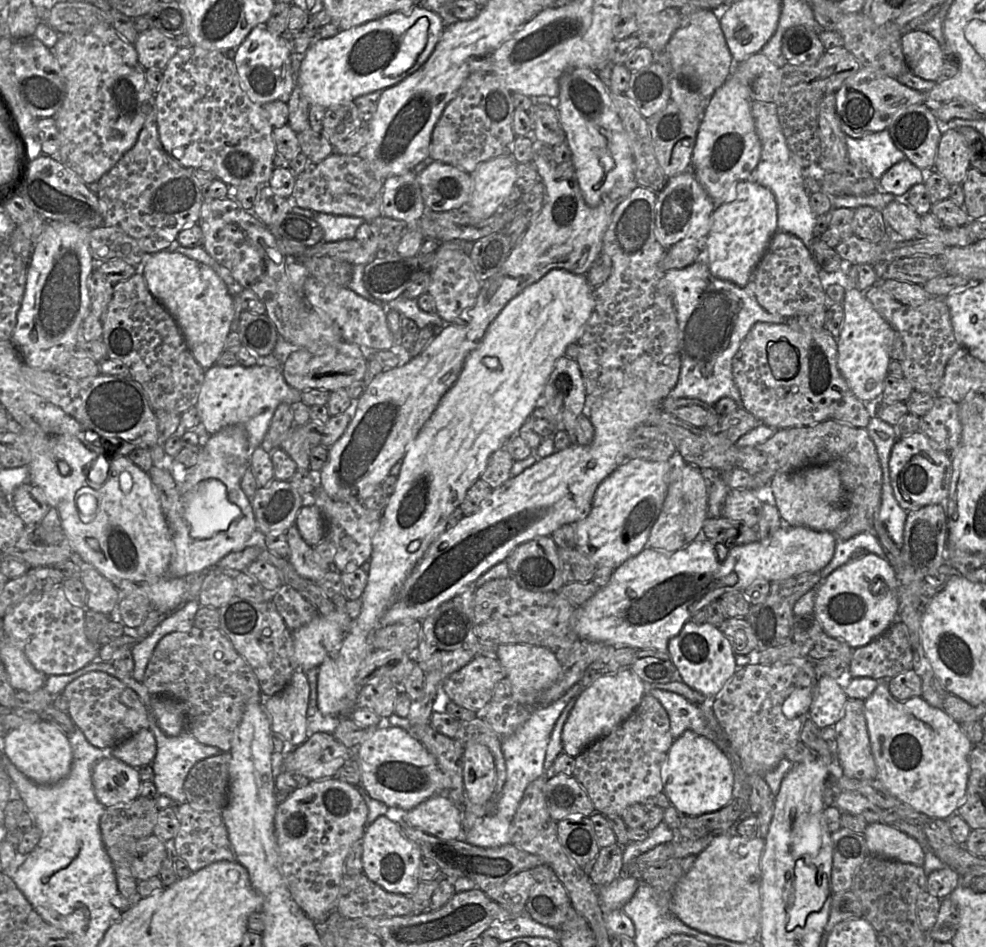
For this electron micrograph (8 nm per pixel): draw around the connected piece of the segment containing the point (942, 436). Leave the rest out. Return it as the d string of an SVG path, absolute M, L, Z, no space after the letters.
M934 397L932 408L920 418L919 431L942 451L952 453L962 435L959 404L949 398Z

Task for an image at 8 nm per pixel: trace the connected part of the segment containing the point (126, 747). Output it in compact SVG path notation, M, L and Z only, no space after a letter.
M144 728L124 739L108 752L122 762L140 768L151 765L154 760L157 753L156 739L150 729Z

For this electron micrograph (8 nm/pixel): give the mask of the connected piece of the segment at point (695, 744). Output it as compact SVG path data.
M691 730L674 739L664 761L663 793L685 816L718 811L733 799L734 772L730 759L712 740Z

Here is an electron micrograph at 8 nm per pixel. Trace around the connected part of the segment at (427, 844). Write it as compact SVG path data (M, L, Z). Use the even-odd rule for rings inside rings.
M403 818L398 825L403 835L420 849L422 856L432 859L438 865L442 875L449 879L470 878L475 882L476 887L494 901L500 896L504 883L510 877L521 871L545 864L539 856L528 853L512 843L494 848L482 848L457 839L439 839L411 826Z

